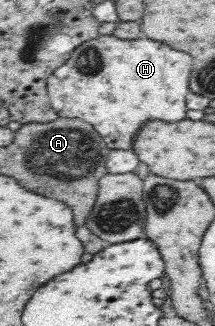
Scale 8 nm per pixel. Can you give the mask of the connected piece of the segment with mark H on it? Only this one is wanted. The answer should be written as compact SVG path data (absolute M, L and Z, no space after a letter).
M98 36L87 40L47 77L50 104L63 118L79 118L95 127L111 150L131 150L139 130L153 120L181 122L187 119L187 94L193 60L189 54L171 50L144 37L120 40Z

